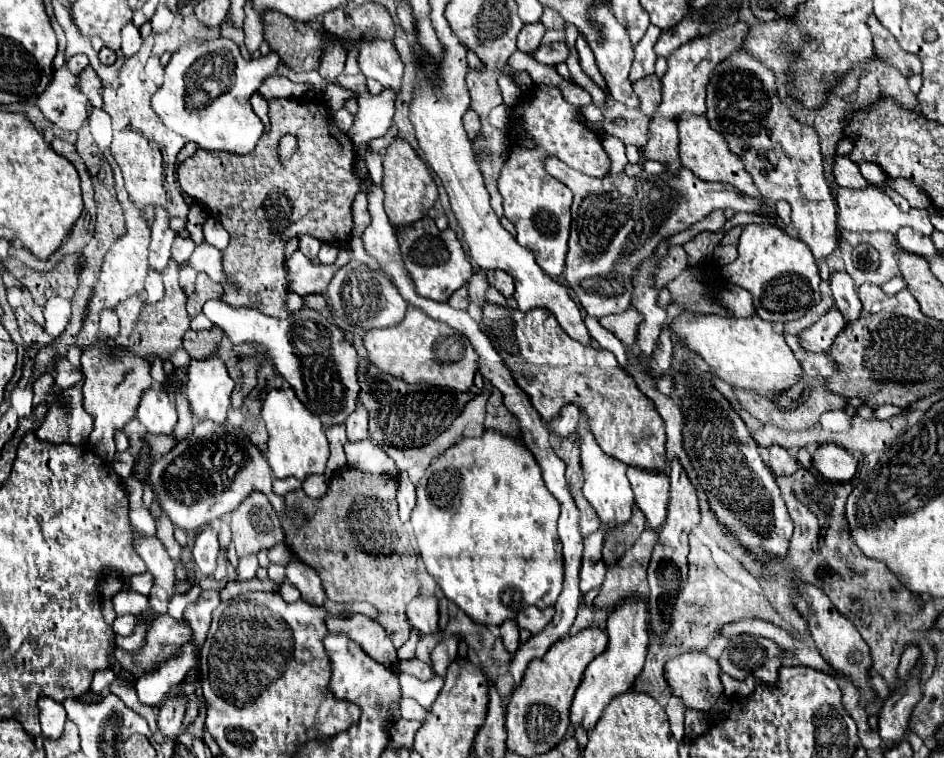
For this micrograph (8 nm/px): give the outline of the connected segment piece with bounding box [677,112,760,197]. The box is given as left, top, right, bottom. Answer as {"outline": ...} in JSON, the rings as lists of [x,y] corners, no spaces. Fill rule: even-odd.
{"outline":[[[682,113],[677,118],[679,131],[679,156],[681,165],[694,171],[698,177],[702,177],[704,181],[722,181],[722,183],[730,183],[734,187],[738,187],[742,193],[750,195],[750,197],[760,197],[758,187],[754,185],[754,179],[750,177],[750,173],[744,169],[742,161],[738,161],[738,157],[734,157],[734,153],[730,153],[726,139],[714,131],[706,119],[706,115],[694,115],[694,113]]]}

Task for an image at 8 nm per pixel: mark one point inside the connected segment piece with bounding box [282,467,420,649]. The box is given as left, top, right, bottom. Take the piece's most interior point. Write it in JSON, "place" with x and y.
{"place":[353,537]}

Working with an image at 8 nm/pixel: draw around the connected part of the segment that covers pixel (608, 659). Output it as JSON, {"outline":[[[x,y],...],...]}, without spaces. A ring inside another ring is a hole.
{"outline":[[[626,599],[622,605],[616,607],[616,611],[608,617],[606,623],[606,633],[610,637],[608,647],[602,655],[598,655],[584,671],[582,683],[578,685],[572,705],[570,705],[570,725],[572,727],[582,727],[586,731],[594,729],[602,709],[606,707],[606,701],[614,697],[614,693],[624,693],[628,691],[636,677],[640,675],[646,659],[646,649],[648,649],[648,631],[646,631],[646,603],[644,599]]]}

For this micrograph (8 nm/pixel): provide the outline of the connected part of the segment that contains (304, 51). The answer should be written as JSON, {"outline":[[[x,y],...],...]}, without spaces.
{"outline":[[[266,11],[262,15],[264,21],[264,41],[270,45],[272,51],[276,51],[284,65],[290,67],[296,73],[302,71],[314,71],[320,65],[320,51],[322,51],[322,39],[324,39],[324,27],[318,21],[294,21],[278,11]]]}

